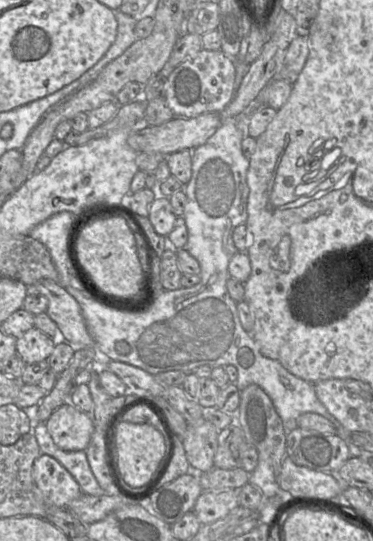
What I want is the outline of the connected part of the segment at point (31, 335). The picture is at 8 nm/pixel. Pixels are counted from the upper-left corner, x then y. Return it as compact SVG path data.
M31 328L16 340L16 351L26 365L48 360L55 341L37 328Z

